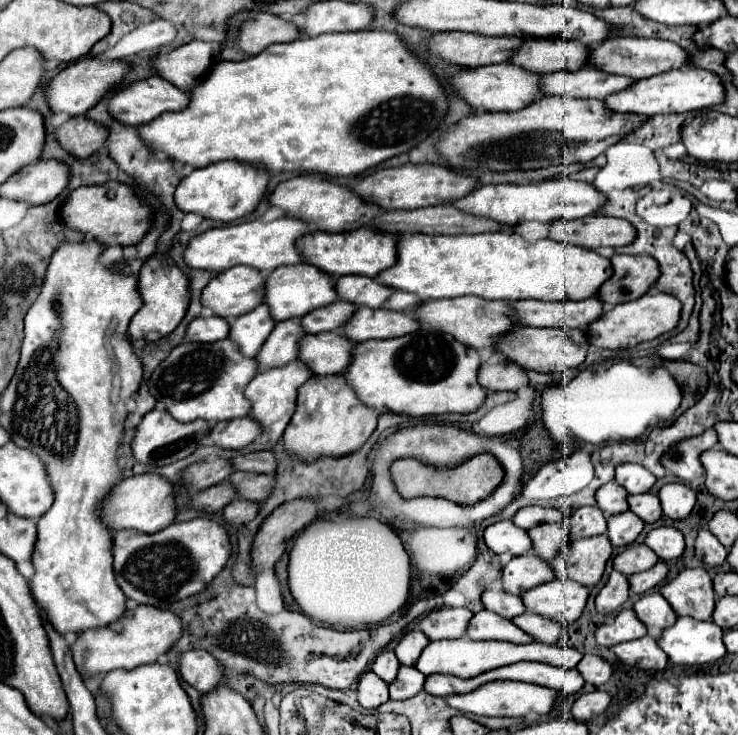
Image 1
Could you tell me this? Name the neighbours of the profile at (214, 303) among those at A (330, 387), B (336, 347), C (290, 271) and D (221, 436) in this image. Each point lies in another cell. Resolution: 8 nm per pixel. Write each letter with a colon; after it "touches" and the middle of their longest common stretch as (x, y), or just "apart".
A: apart
B: apart
C: touches (264, 289)
D: apart

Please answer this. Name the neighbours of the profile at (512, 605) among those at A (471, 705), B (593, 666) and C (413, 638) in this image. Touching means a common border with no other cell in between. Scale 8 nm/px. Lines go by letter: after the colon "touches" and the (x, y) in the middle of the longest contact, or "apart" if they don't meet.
A: apart
B: apart
C: apart

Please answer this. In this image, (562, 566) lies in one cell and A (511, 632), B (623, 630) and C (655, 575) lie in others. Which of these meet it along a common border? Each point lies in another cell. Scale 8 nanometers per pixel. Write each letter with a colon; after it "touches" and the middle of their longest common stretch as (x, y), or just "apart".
A: apart
B: apart
C: apart

